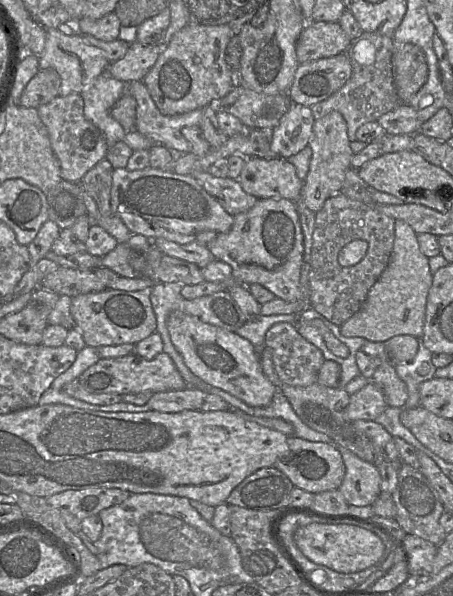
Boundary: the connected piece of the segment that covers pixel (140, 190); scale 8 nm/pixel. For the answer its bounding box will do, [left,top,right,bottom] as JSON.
[111,166,234,244]

